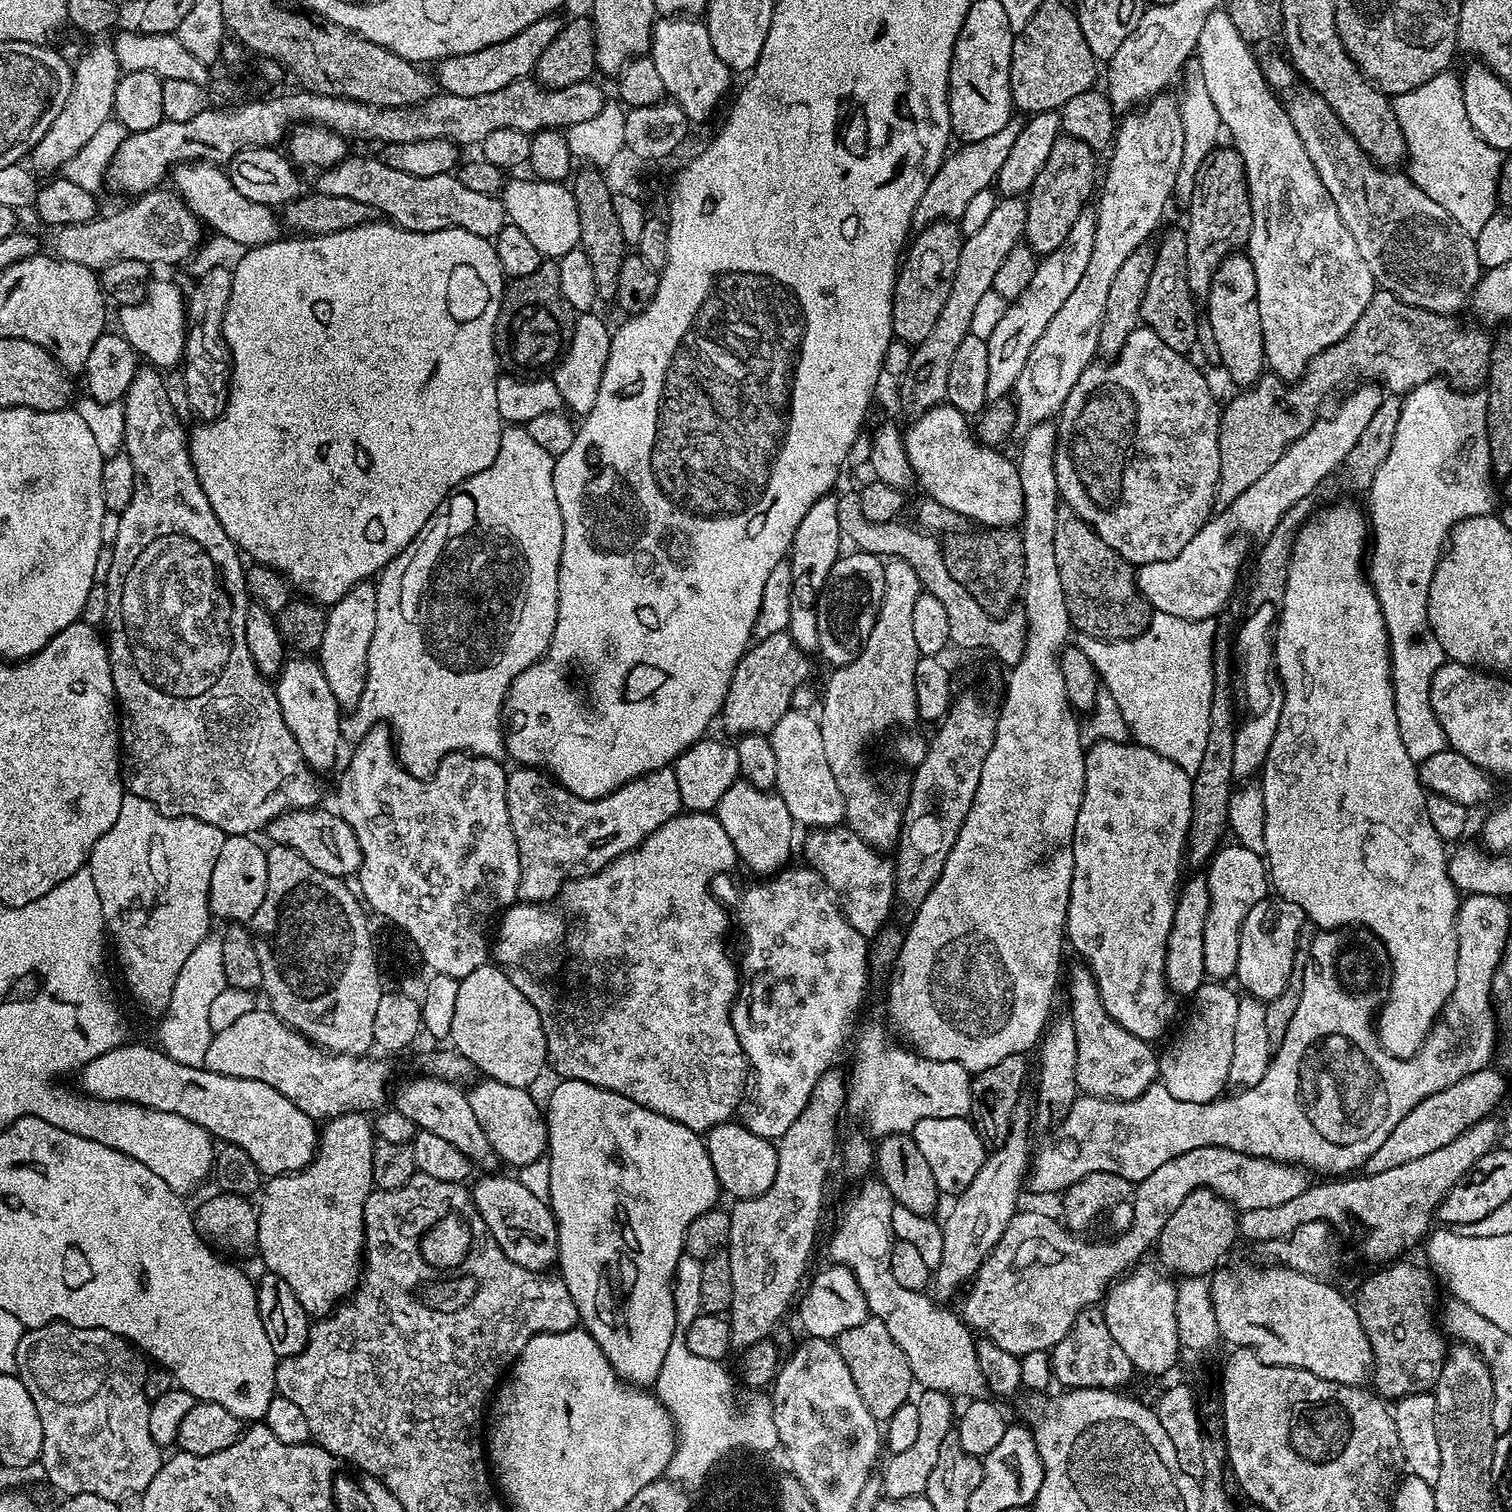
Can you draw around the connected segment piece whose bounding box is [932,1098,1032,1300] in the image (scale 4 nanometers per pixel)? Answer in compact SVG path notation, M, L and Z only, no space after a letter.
M1021 1098L1014 1106L1003 1143L985 1157L982 1169L978 1170L973 1181L953 1199L953 1206L941 1225L942 1259L932 1274L932 1292L937 1299L954 1295L960 1286L962 1288L971 1281L990 1250L1001 1240L1010 1218L1018 1210L1020 1184L1022 1188L1030 1166L1028 1126L1031 1122L1032 1112L1028 1109L1027 1099Z

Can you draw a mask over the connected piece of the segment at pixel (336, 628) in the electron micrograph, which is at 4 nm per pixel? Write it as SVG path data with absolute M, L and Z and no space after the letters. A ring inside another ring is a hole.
M363 580L327 609L325 633L322 635L318 659L322 674L326 674L326 682L330 690L334 690L334 698L340 703L341 709L355 708L362 698L362 690L366 690L370 642L374 638L377 622L378 594L372 580Z

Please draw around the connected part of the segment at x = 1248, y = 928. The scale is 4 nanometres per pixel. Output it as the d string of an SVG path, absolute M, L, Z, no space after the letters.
M1269 894L1250 906L1250 914L1246 914L1242 922L1234 977L1235 983L1240 983L1247 995L1267 1002L1278 998L1278 994L1286 990L1290 970L1298 964L1296 943L1300 940L1300 927L1303 924L1306 924L1304 911L1281 896Z

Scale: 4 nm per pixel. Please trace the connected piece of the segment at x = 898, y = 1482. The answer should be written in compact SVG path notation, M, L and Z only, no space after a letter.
M946 1392L919 1393L921 1396L915 1401L918 1406L918 1435L916 1441L907 1450L893 1452L884 1464L882 1475L882 1492L887 1498L914 1498L923 1496L926 1482L930 1482L930 1470L938 1462L938 1454L942 1451L944 1439L954 1430L954 1408L952 1412L953 1397Z

